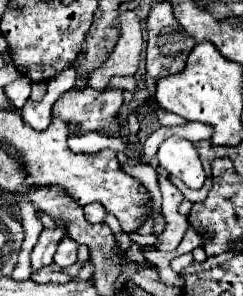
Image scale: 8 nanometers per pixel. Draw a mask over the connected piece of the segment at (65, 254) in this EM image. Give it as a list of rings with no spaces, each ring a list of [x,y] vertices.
[[[65,236],[59,242],[59,248],[55,252],[55,264],[61,266],[61,268],[67,268],[67,266],[71,266],[75,262],[77,262],[77,242]]]

